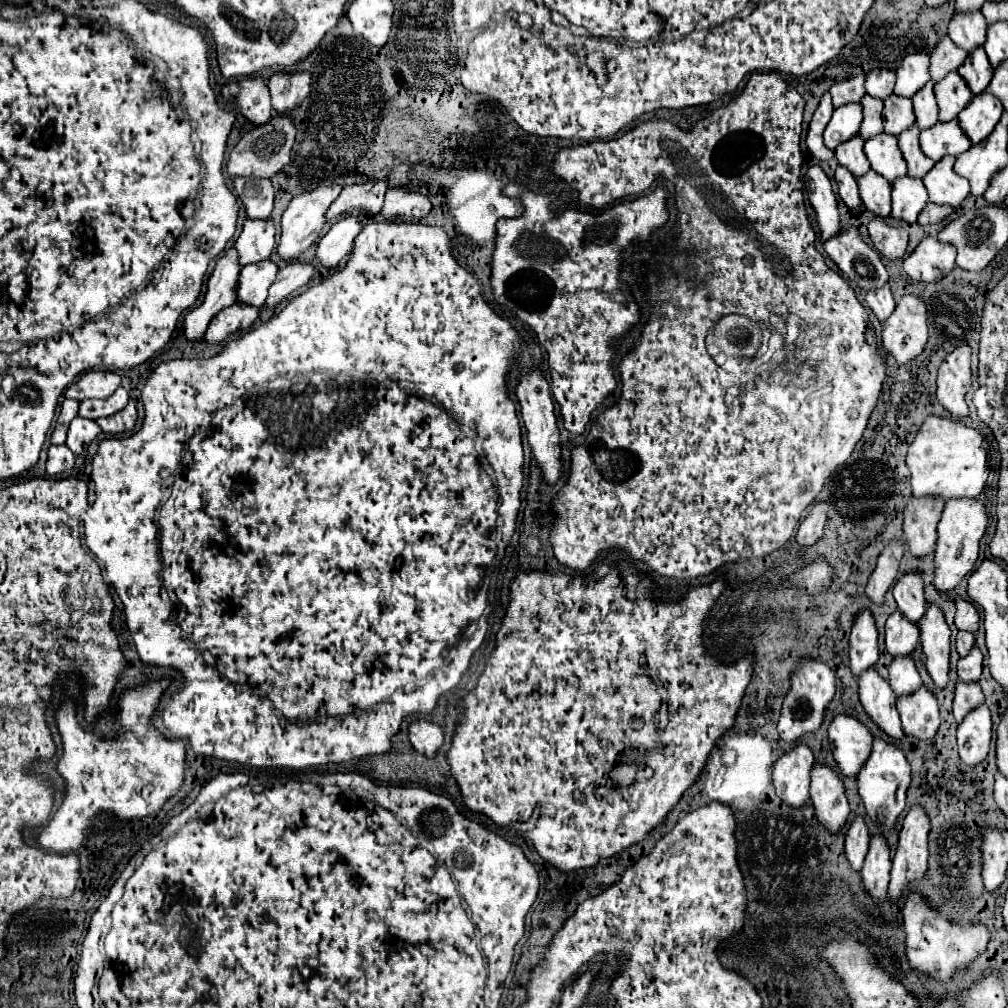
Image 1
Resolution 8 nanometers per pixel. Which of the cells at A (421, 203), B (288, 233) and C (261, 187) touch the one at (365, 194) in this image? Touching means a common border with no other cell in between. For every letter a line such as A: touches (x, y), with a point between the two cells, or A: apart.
A: touches (383, 200)
B: touches (331, 203)
C: apart

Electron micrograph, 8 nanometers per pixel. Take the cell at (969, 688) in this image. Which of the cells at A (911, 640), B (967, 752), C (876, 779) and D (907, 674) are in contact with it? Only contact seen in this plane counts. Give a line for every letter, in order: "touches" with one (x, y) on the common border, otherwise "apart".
A: apart
B: touches (969, 711)
C: apart
D: apart

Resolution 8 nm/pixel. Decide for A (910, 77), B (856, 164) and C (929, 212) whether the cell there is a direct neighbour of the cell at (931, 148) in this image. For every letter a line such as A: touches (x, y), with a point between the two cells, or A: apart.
A: apart
B: apart
C: apart

